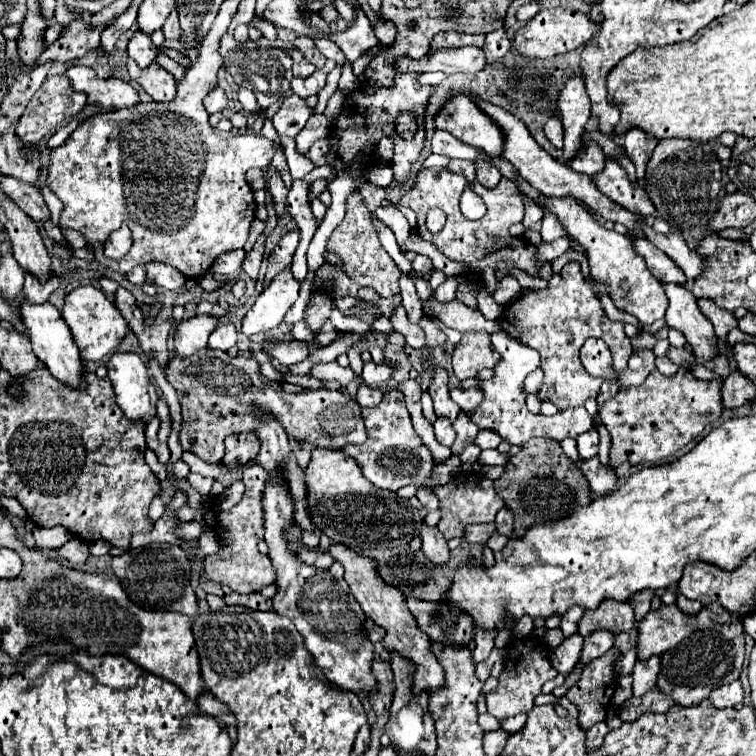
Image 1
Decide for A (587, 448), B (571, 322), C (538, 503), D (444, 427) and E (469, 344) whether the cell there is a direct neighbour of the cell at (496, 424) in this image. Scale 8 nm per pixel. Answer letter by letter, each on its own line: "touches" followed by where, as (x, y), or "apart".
A: touches (583, 432)
B: touches (523, 344)
C: touches (541, 437)
D: apart
E: touches (495, 350)

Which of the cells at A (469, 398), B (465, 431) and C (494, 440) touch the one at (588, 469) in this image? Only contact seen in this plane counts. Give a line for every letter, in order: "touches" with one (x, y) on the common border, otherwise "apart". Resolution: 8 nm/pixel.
A: apart
B: apart
C: apart

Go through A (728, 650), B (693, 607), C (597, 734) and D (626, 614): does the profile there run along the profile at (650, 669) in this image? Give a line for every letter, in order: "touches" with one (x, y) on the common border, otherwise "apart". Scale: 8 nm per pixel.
A: touches (658, 671)
B: apart
C: apart
D: apart

